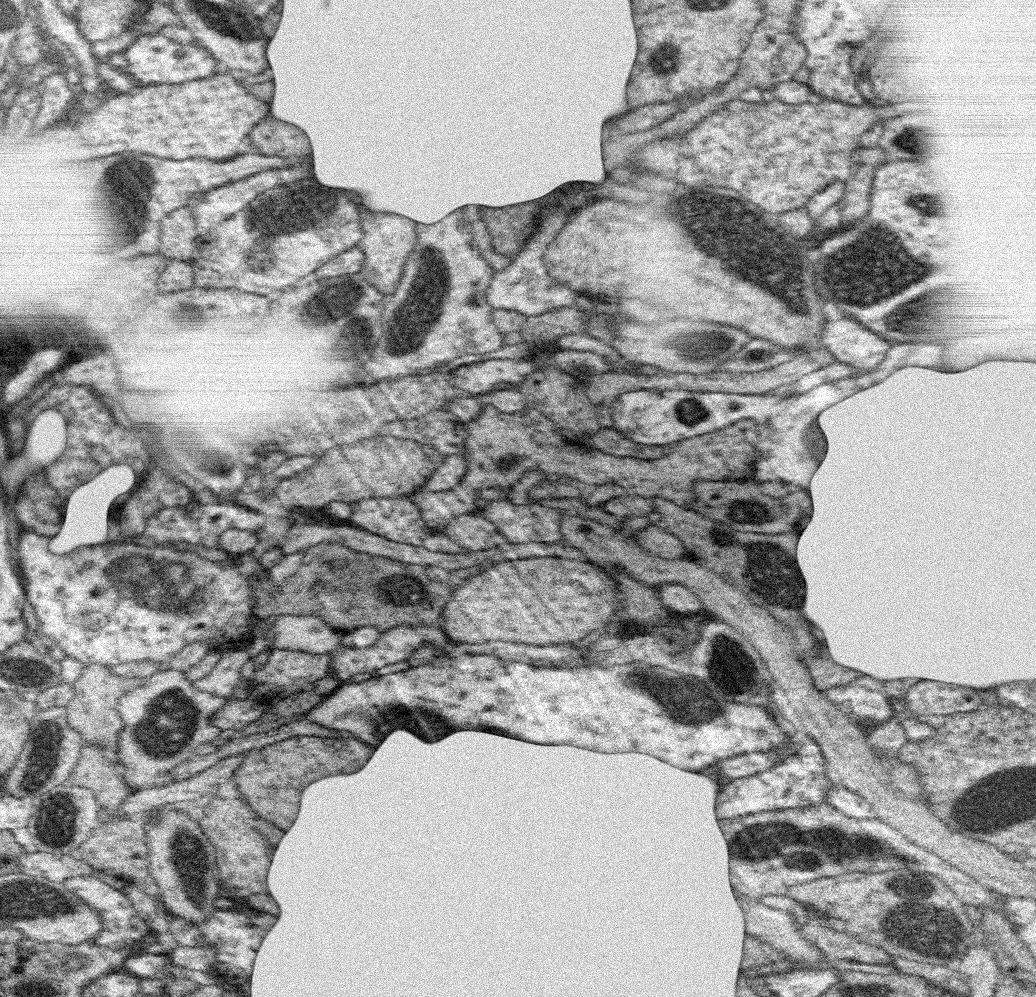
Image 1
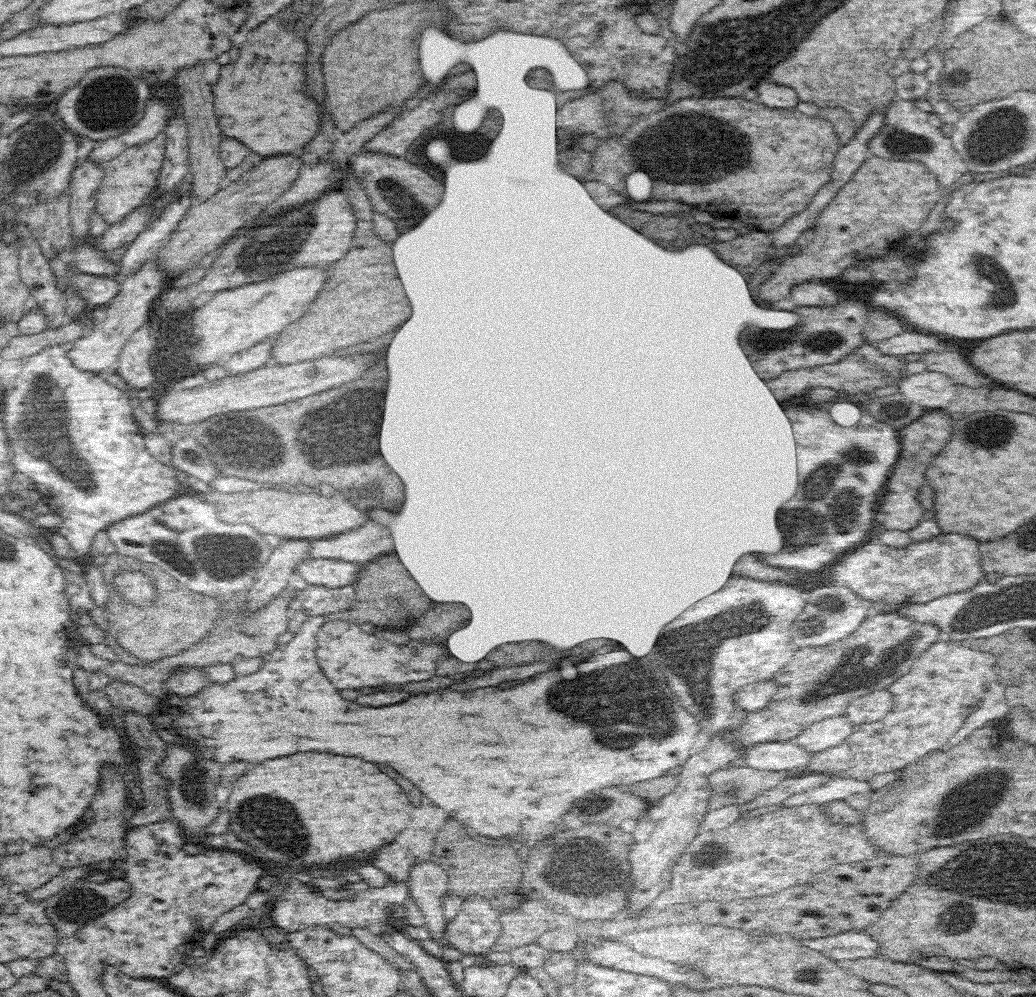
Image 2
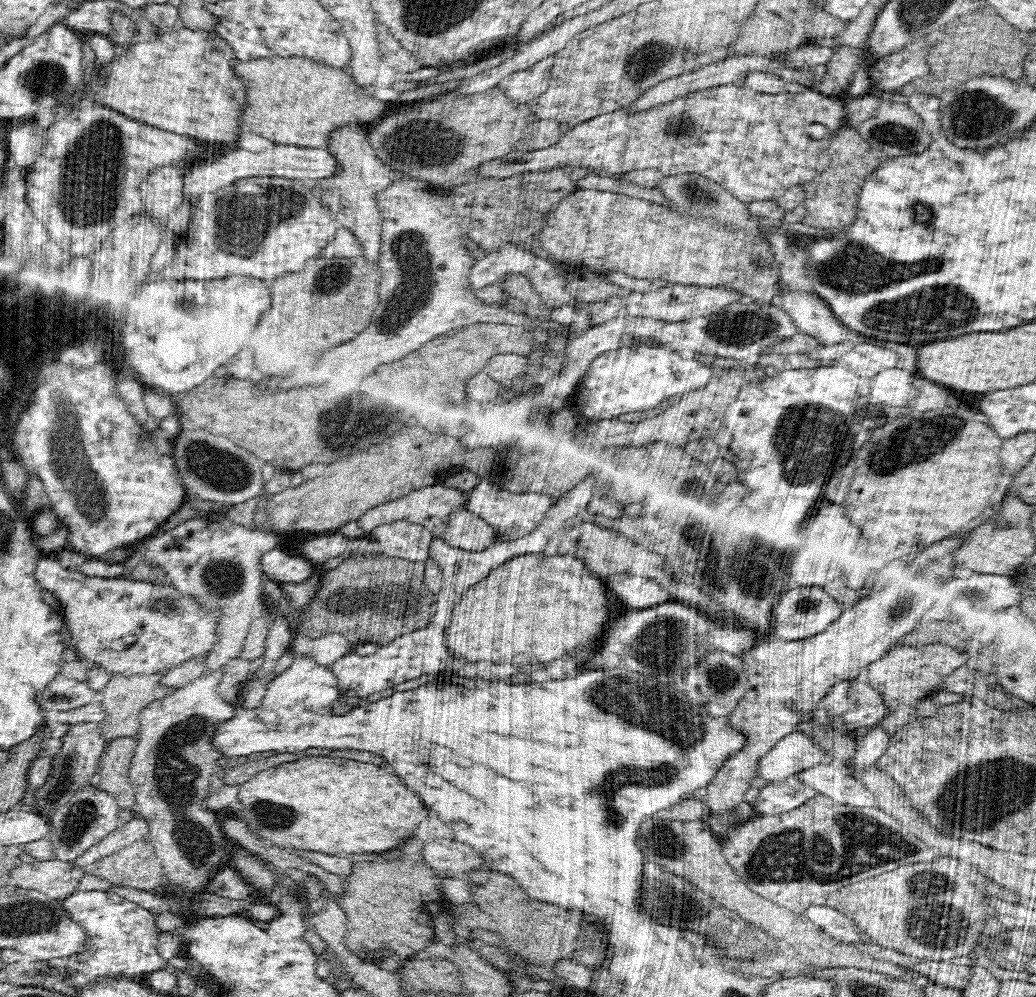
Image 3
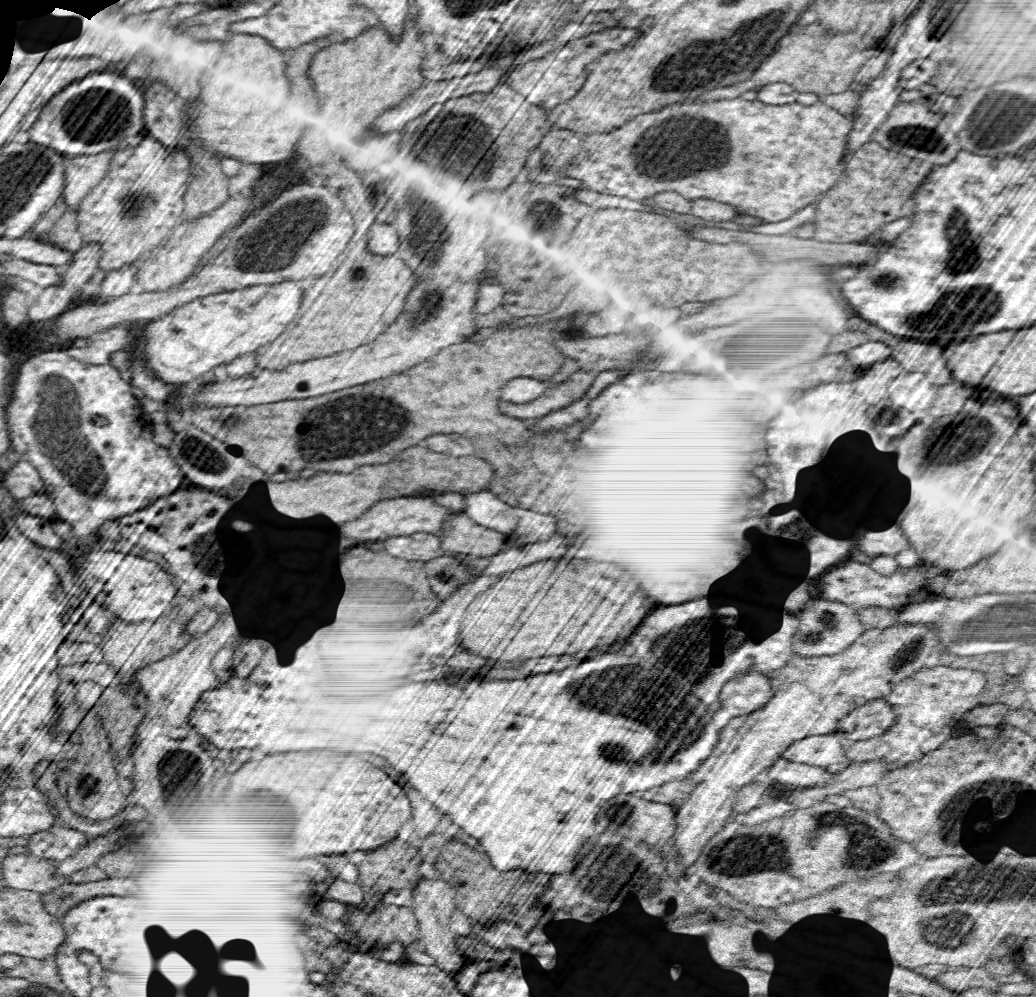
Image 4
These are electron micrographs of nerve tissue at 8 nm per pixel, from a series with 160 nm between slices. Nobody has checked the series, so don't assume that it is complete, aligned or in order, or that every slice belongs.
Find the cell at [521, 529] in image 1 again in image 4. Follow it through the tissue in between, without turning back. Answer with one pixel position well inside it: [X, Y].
[530, 528]

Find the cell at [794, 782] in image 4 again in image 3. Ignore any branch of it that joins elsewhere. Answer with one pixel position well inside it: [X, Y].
[839, 786]

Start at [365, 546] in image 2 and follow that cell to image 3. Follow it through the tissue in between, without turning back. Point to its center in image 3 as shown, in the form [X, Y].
[434, 507]

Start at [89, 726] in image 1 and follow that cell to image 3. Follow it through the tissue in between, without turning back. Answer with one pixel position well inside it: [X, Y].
[125, 697]

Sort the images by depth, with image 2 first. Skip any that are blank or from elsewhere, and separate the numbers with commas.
2, 4, 3, 1

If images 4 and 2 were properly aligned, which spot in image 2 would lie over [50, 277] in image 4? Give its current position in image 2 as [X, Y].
[43, 279]

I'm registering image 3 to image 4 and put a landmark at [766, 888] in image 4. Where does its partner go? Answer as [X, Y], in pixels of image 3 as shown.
[793, 895]

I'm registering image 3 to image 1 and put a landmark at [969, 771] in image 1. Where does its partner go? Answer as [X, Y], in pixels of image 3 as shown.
[960, 762]

